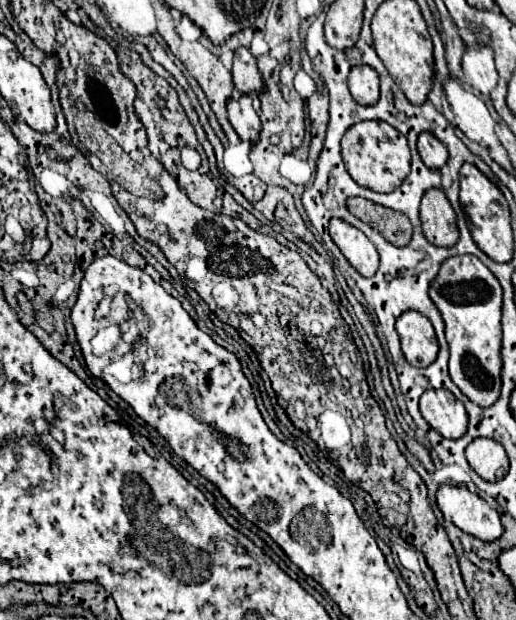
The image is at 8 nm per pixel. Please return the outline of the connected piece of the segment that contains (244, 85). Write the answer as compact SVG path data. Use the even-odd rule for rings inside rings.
M237 48L235 50L235 58L233 58L233 82L235 88L239 88L241 92L251 92L251 94L259 94L263 90L263 82L259 76L259 68L255 62L255 56L249 52L249 48Z

